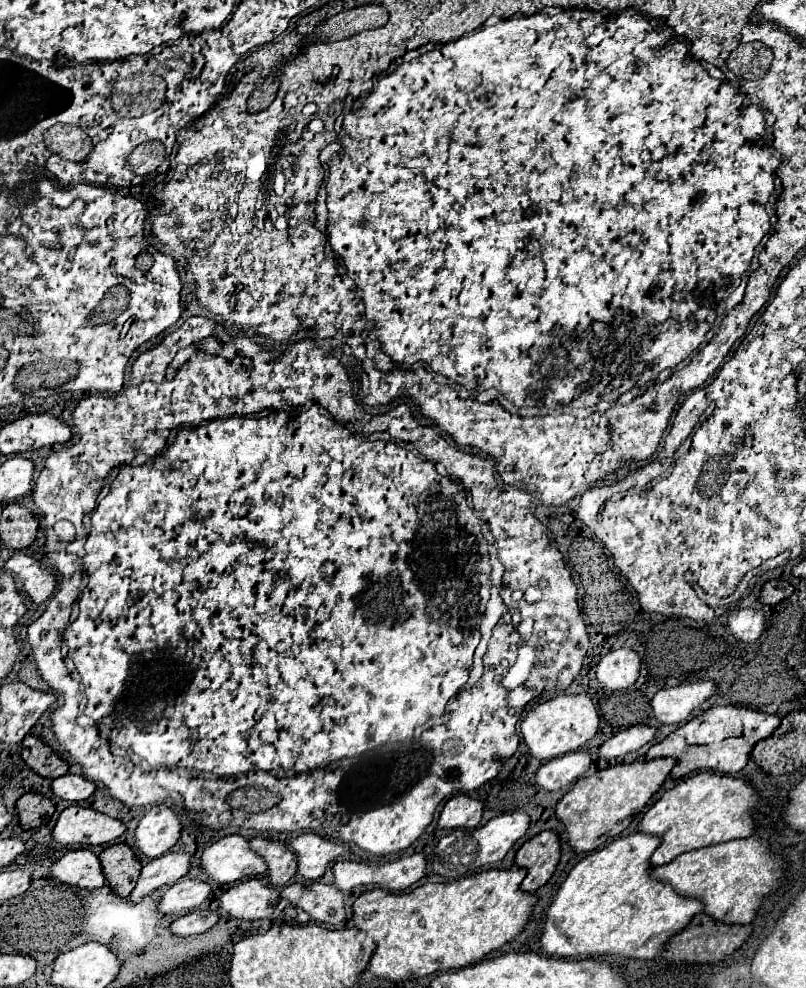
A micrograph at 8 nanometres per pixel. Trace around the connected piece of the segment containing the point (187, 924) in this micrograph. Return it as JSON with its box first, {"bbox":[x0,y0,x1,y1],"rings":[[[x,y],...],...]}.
{"bbox":[170,908,218,936],"rings":[[[196,908],[170,924],[170,932],[174,936],[192,936],[210,930],[218,922],[218,914],[210,908]]]}

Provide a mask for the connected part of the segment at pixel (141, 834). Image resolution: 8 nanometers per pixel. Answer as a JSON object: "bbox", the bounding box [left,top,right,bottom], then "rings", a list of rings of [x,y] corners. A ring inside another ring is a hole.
{"bbox":[134,806,182,860],"rings":[[[154,806],[138,822],[138,828],[134,832],[136,846],[150,860],[158,858],[178,842],[180,830],[182,824],[168,806]]]}

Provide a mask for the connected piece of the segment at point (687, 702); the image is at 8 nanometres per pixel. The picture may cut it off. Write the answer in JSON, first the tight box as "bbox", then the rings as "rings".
{"bbox":[652,680,716,724],"rings":[[[710,680],[662,688],[652,698],[652,716],[660,724],[682,724],[714,692],[716,684]]]}

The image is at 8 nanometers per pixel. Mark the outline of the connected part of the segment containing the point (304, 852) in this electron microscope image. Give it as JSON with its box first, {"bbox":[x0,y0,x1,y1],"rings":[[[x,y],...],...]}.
{"bbox":[288,834,348,880],"rings":[[[300,834],[290,842],[288,848],[294,852],[298,862],[296,874],[304,876],[306,880],[320,878],[330,862],[348,854],[348,848],[344,844],[324,840],[316,834]]]}

